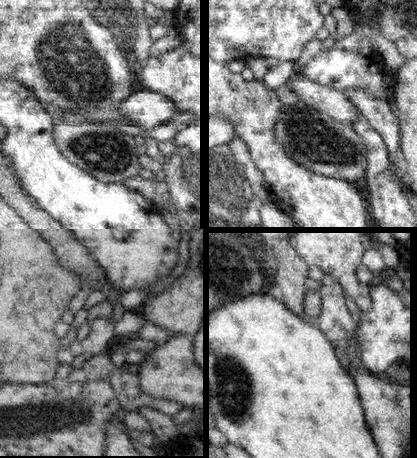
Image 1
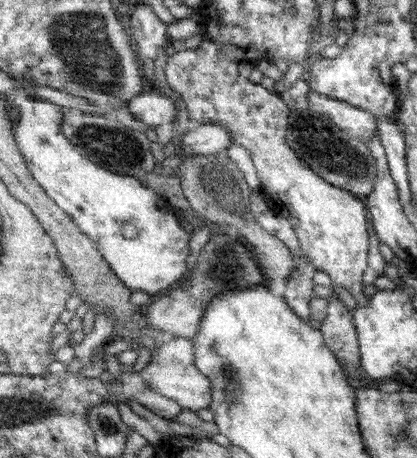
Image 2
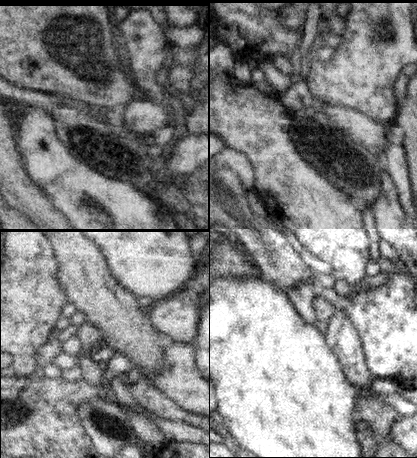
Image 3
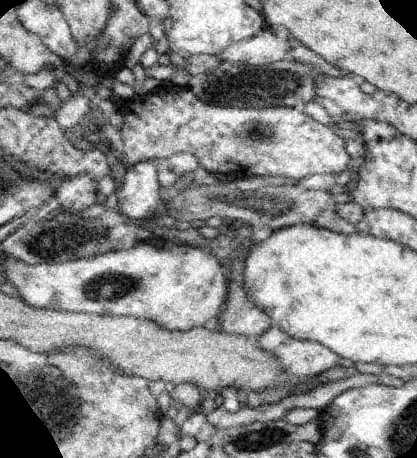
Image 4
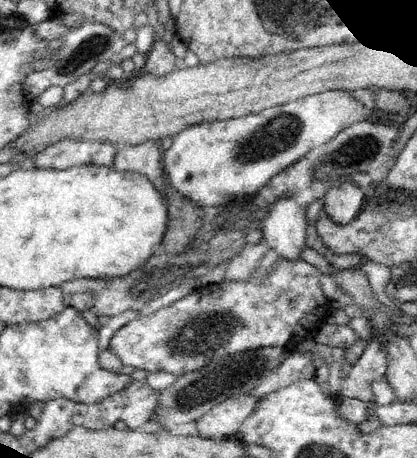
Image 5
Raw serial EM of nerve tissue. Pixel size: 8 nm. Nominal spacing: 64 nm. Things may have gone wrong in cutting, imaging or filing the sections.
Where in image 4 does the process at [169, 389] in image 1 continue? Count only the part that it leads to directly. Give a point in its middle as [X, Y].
[302, 356]

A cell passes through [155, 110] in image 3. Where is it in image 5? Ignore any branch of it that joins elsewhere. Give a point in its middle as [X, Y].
[344, 200]

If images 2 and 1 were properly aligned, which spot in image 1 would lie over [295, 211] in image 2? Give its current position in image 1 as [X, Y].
[293, 204]

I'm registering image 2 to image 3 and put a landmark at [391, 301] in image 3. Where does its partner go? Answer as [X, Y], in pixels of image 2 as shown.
[390, 302]

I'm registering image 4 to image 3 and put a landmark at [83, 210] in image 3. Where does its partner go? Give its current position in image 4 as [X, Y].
[100, 295]

